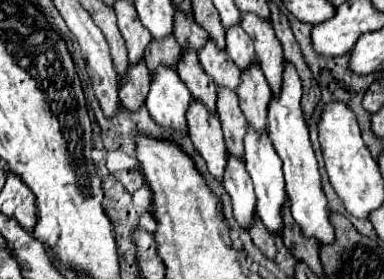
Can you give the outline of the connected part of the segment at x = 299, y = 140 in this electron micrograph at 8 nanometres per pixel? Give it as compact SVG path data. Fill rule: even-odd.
M289 62L285 64L285 72L283 72L283 90L279 96L273 96L267 118L269 118L267 122L269 138L275 146L275 152L283 160L287 196L291 202L291 214L295 222L301 226L301 232L307 238L315 238L321 246L331 244L335 240L335 232L333 232L333 226L329 224L327 198L321 190L317 158L313 154L313 148L309 142L309 130L301 112L301 80Z

